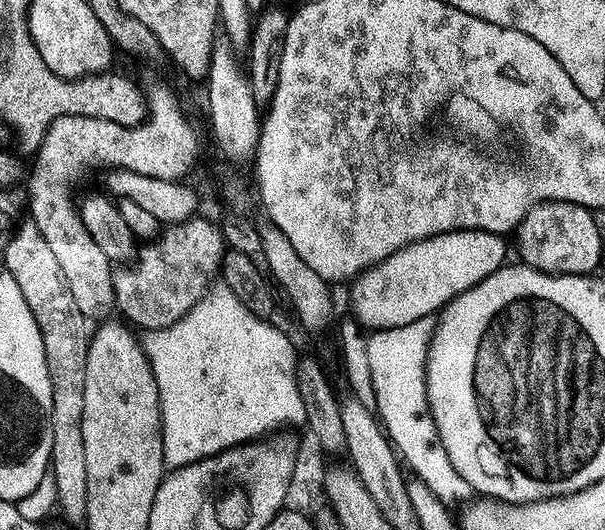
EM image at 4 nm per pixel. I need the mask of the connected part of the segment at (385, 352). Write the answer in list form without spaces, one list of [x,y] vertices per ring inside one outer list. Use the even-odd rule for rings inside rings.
[[[424,317],[414,323],[406,323],[402,327],[377,329],[368,337],[370,375],[377,397],[375,412],[392,447],[402,458],[403,464],[416,472],[415,476],[424,481],[430,491],[434,491],[439,501],[467,502],[473,496],[474,490],[468,486],[466,479],[462,479],[462,475],[458,475],[454,463],[450,463],[450,455],[440,442],[436,424],[432,422],[428,407],[425,369],[428,346],[432,341],[436,324],[432,317]]]

